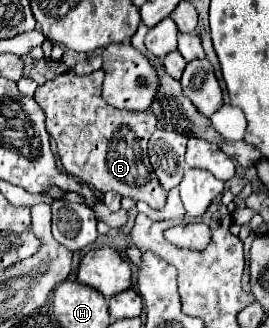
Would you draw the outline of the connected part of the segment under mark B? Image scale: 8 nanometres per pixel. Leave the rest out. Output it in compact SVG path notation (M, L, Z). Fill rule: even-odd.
M73 69L59 73L45 85L37 87L35 101L45 111L49 135L57 141L59 159L69 175L87 183L95 191L115 191L133 201L145 201L151 209L165 205L167 191L159 185L147 155L147 141L155 131L155 115L151 111L127 111L109 107L101 97L103 71L75 75Z

